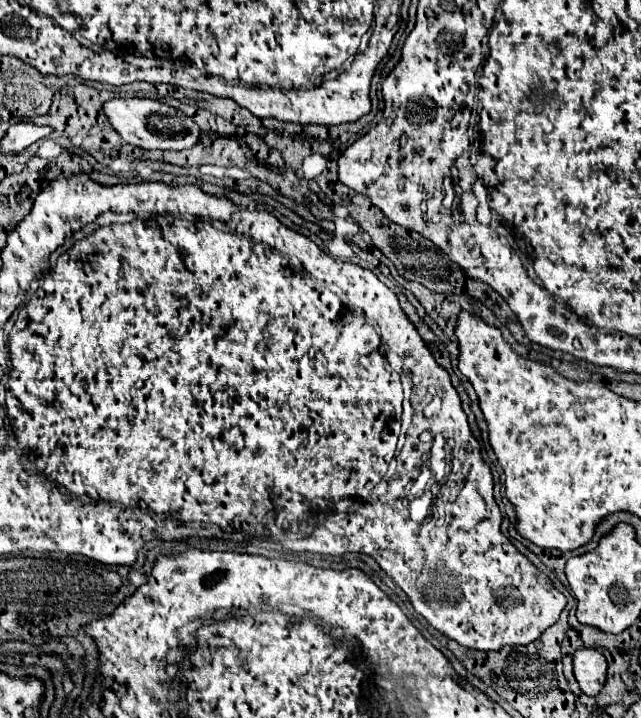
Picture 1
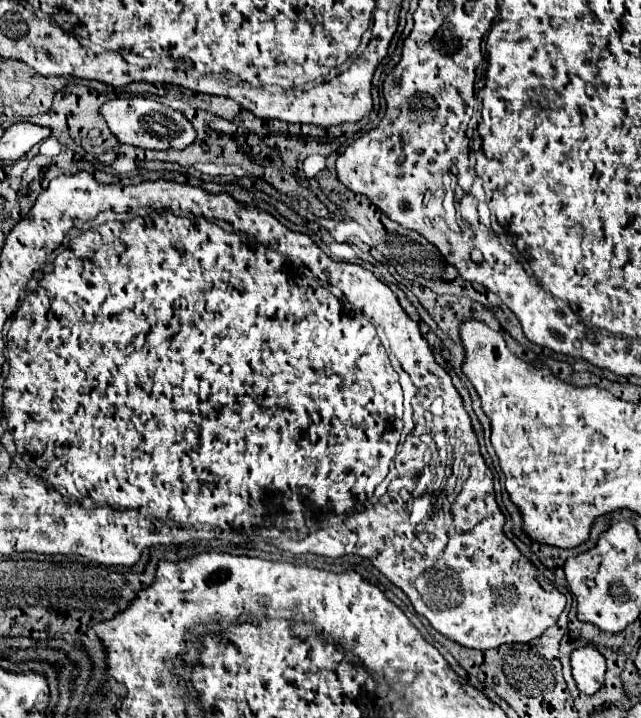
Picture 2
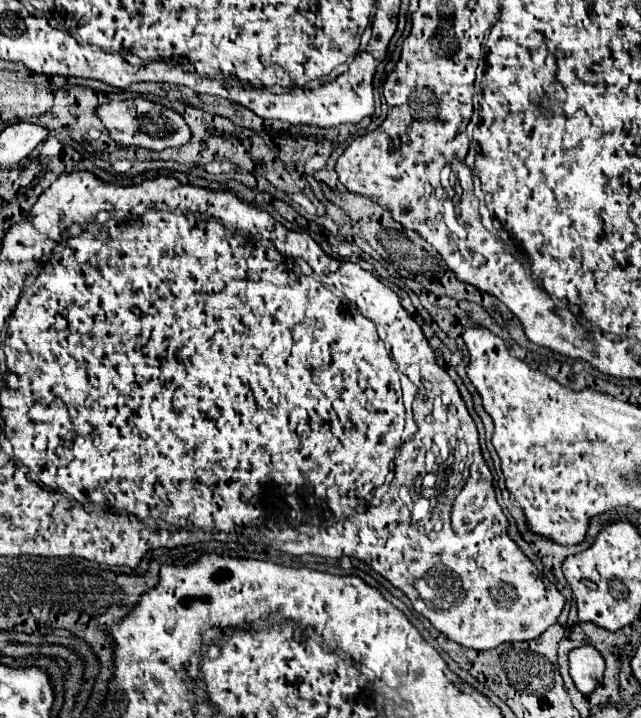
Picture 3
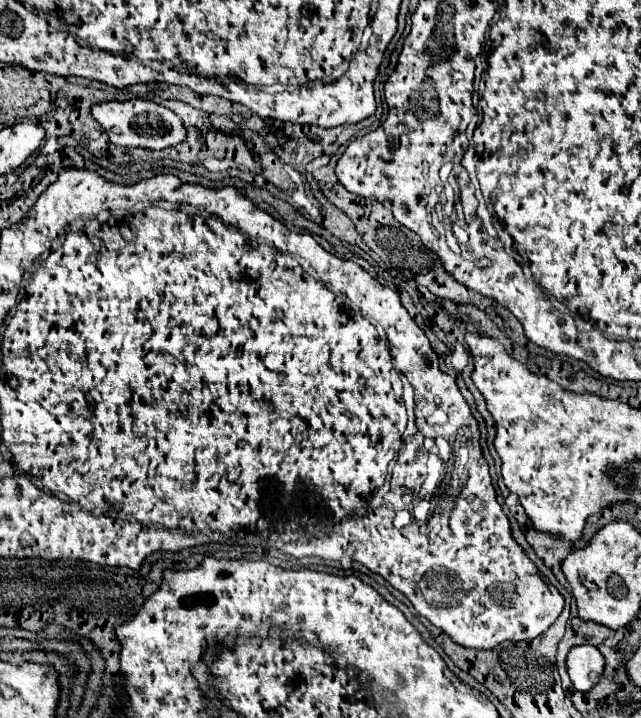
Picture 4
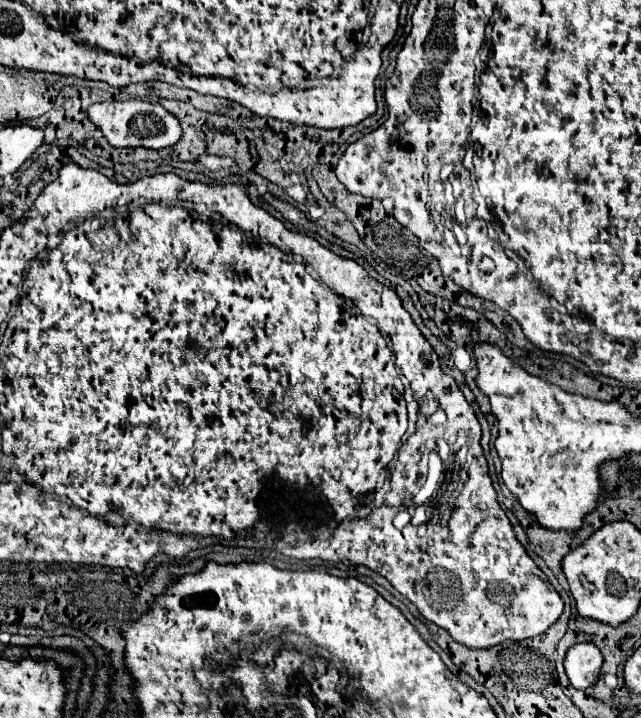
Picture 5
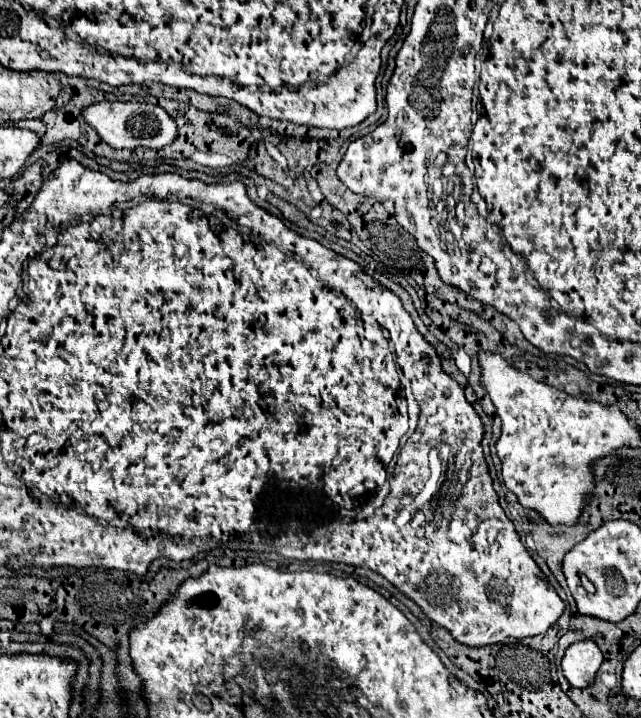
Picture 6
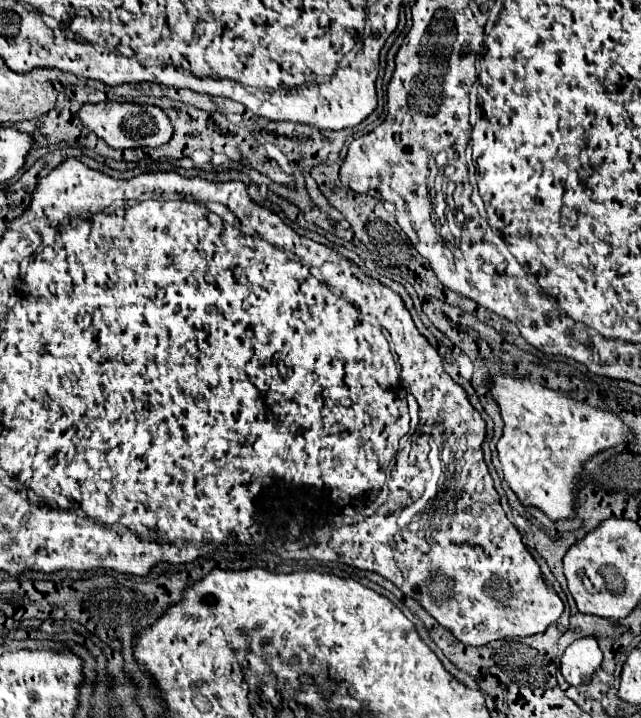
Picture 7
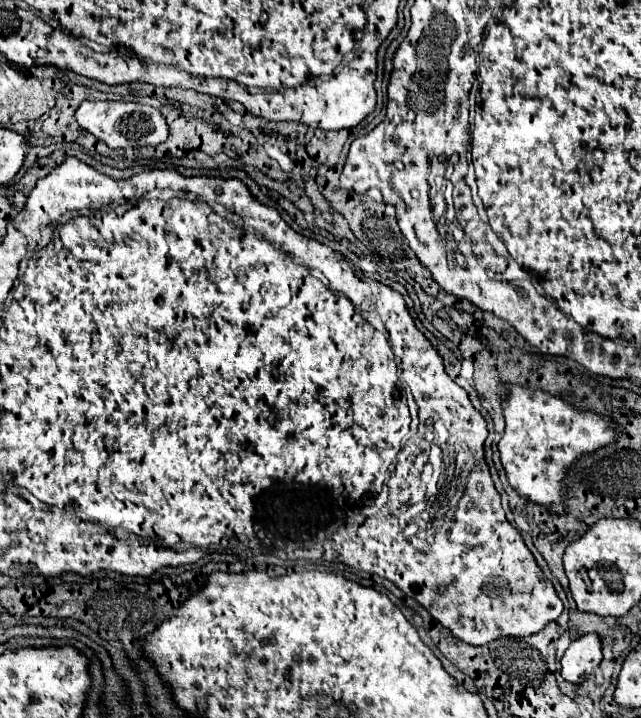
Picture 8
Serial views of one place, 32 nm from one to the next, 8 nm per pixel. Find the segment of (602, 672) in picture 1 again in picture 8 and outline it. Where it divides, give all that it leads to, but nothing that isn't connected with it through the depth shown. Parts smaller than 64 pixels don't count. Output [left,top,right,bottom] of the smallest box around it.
[562,632,602,684]

